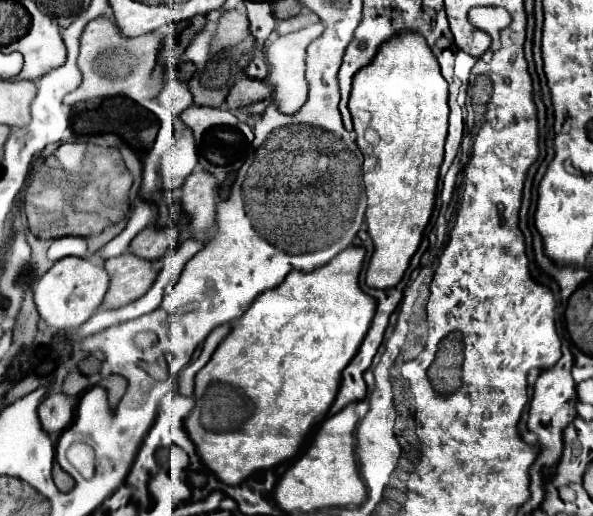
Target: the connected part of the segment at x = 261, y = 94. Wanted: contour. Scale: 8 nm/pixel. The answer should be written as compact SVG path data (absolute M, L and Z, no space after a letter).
M242 79L230 89L230 93L226 97L226 107L230 111L244 109L252 103L260 103L260 101L270 99L270 95L272 95L272 87L268 83L256 81L256 79Z

